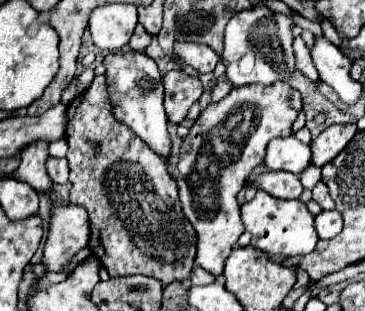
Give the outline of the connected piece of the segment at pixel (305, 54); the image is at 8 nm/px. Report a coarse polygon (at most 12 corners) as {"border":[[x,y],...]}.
{"border":[[300,35],[294,37],[298,71],[318,81],[310,51]]}

